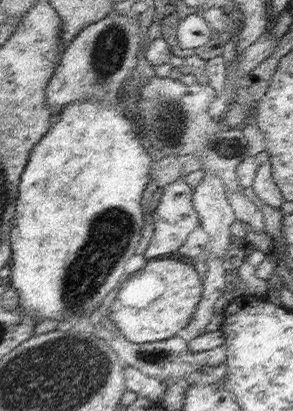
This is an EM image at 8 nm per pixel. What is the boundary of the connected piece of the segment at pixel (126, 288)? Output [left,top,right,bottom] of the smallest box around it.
[108,258,202,343]

